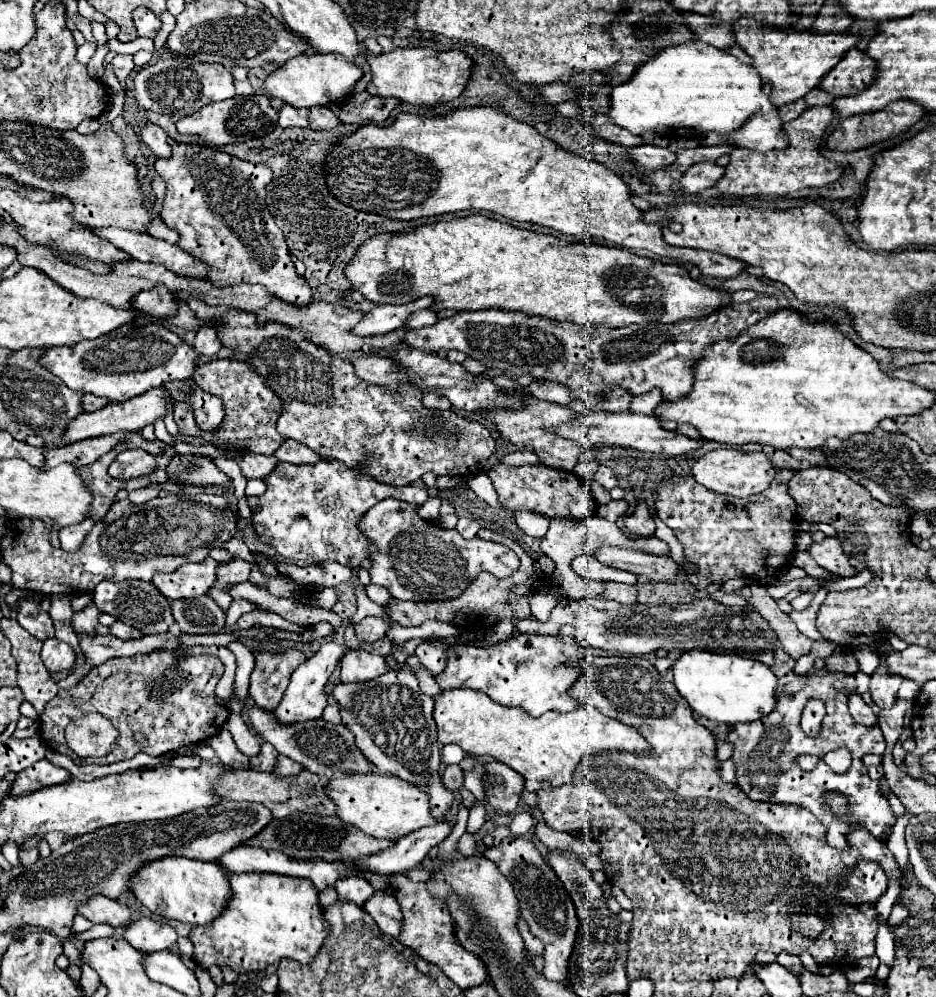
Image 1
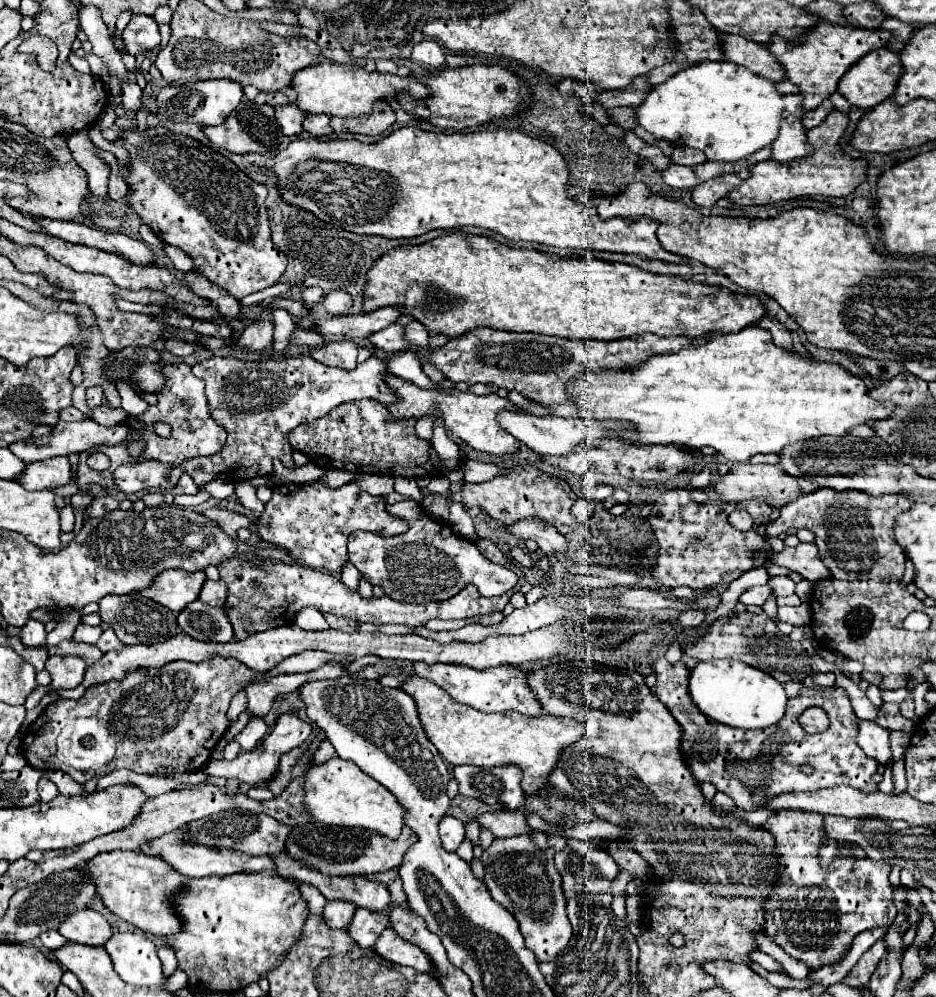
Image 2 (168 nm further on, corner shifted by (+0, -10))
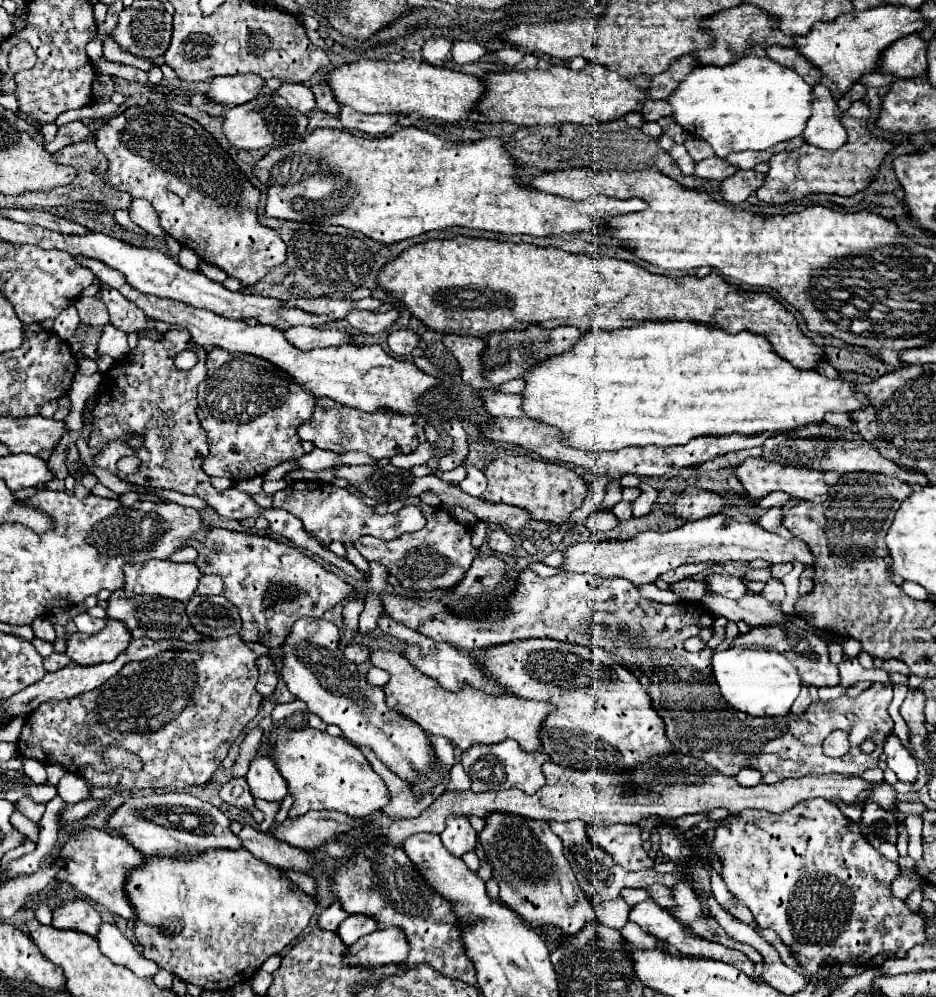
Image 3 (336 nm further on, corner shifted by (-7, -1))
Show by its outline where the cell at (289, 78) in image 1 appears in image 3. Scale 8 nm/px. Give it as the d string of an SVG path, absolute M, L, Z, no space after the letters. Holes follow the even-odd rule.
M361 58L357 62L343 64L327 74L327 84L341 106L351 106L363 114L409 114L417 112L423 118L435 118L437 124L457 124L467 120L471 106L481 98L483 86L479 78L471 74L461 74L455 70L447 70L443 66L433 66L427 62L415 60L401 60L401 62L387 62L387 60L367 60Z

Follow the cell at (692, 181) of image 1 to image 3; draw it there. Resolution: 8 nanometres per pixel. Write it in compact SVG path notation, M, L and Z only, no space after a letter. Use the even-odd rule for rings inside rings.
M755 170L735 172L733 176L725 178L719 184L719 194L725 202L739 204L739 202L747 200L759 188L759 184L763 184L763 174L759 174Z

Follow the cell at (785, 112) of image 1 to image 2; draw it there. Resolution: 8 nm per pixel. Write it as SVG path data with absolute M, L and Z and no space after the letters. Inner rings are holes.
M826 99L818 109L806 113L806 117L804 117L804 121L806 121L806 123L804 123L806 129L814 129L814 127L818 127L818 125L828 117L828 113L832 113L832 111L834 111L834 105L832 105L830 99Z

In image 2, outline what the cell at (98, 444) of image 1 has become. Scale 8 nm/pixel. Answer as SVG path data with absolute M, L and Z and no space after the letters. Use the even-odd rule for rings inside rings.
M52 457L46 461L32 463L16 477L14 481L24 485L28 491L40 491L40 489L54 489L60 485L66 485L72 475L72 465L68 457Z

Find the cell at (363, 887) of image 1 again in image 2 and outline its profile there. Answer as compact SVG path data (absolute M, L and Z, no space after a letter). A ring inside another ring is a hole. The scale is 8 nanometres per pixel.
M328 901L322 913L322 919L332 929L346 929L354 917L356 907L346 901Z

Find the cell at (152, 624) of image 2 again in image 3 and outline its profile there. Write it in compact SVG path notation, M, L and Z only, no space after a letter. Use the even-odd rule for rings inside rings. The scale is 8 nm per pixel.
M121 588L115 590L107 602L109 602L107 616L113 618L113 620L123 622L133 638L151 638L151 640L177 638L189 626L189 618L185 614L185 604L183 602L175 602L175 600L169 600L169 598L151 596L151 594L127 598Z

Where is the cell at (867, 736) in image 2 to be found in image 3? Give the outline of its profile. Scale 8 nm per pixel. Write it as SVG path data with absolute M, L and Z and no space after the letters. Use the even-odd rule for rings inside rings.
M891 732L883 740L883 752L887 756L887 766L897 774L903 782L913 782L917 778L917 764L901 744L901 740Z

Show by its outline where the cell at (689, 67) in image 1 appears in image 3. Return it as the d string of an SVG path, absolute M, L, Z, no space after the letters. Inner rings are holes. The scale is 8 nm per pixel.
M739 58L729 66L697 66L667 98L673 110L673 118L691 136L699 136L711 144L719 158L741 150L767 150L783 140L801 136L811 116L811 86L793 70L769 60L769 58Z

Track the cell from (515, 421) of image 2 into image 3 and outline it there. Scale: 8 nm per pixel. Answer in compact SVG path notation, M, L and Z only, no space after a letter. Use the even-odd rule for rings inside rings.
M481 390L481 396L485 400L485 410L491 416L507 416L507 418L527 418L523 412L523 396L519 394L491 394L487 390Z

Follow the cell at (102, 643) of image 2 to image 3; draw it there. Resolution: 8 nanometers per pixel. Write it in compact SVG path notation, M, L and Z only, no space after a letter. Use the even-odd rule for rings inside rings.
M77 614L77 616L73 618L73 622L75 622L75 626L77 626L79 632L85 632L85 634L95 636L95 634L99 634L99 632L105 628L107 618L99 620L99 618L91 618L89 614Z

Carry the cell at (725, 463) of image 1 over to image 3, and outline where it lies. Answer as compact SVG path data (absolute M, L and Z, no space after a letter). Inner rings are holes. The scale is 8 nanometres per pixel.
M747 458L747 464L741 464L747 466L747 470L739 470L740 475L736 475L741 481L745 496L743 496L743 502L757 504L757 501L765 494L769 492L787 492L789 496L793 498L799 498L799 500L811 500L811 502L825 502L827 498L827 486L823 482L823 474L819 470L813 470L813 468L805 468L805 466L781 466L781 464L775 464L775 462L767 462L763 458ZM743 476L745 476L743 478ZM744 479L744 480L743 480ZM745 479L747 482L745 482ZM747 485L747 491L745 489Z

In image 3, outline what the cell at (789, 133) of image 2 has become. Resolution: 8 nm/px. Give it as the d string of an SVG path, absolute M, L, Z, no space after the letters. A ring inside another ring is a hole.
M825 86L813 88L813 102L811 102L811 118L803 130L803 140L817 148L837 150L845 144L847 132L839 122L841 112L835 110L835 100L831 90Z

